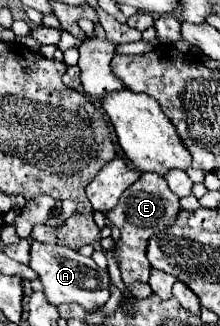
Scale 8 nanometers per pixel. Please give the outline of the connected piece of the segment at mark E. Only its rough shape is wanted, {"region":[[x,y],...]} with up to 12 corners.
{"region":[[142,173],[108,211],[128,287],[148,283],[152,235],[180,213],[160,175]]}

